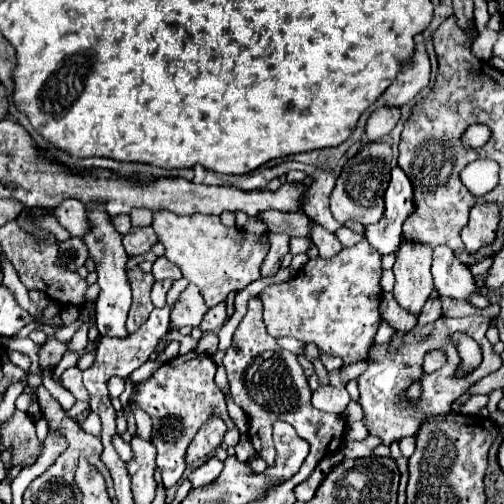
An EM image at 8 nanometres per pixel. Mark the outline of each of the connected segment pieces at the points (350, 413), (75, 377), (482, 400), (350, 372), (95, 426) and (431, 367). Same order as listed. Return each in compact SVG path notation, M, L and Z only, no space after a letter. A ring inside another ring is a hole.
M350 402L348 408L346 408L346 412L344 412L342 416L346 418L348 424L352 424L352 422L356 422L356 420L360 420L360 422L364 420L364 412L362 412L362 408L360 408L358 402Z
M78 367L68 368L60 376L62 386L79 401L89 402L89 394L82 382L82 371Z
M478 394L478 396L472 396L464 406L462 406L462 412L464 414L476 414L480 408L484 408L488 402L488 396L484 394Z
M360 361L354 364L343 364L340 368L340 375L344 386L346 386L351 379L360 376L367 367L368 361Z
M90 412L86 420L81 424L82 429L100 439L101 434L101 421L99 416Z
M430 352L430 354L426 354L424 370L426 370L426 372L434 372L434 370L438 370L442 364L444 364L442 352Z

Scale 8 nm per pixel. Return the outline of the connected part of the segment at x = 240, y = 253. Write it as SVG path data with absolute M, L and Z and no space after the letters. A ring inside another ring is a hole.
M154 212L154 232L166 248L166 258L174 262L184 278L196 284L208 304L214 308L224 302L230 292L244 290L250 282L260 278L260 266L268 254L270 242L256 234L248 234L238 228L226 228L216 216L178 216L174 212Z

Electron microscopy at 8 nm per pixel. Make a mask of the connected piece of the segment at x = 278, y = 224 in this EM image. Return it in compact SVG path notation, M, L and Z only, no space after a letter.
M268 210L258 214L268 226L270 232L282 232L290 236L310 236L312 220L304 212L280 212L280 210Z

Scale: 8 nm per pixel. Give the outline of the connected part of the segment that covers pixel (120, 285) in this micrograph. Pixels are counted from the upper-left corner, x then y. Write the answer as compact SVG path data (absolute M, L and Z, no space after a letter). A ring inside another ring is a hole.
M94 204L88 210L88 220L92 224L92 232L84 238L90 256L96 260L96 272L98 272L98 284L100 284L100 296L96 300L96 326L100 330L100 336L112 336L112 338L126 338L126 318L132 304L130 284L126 280L126 262L128 254L122 246L122 236L114 230L110 224L110 216L104 212L102 204Z

